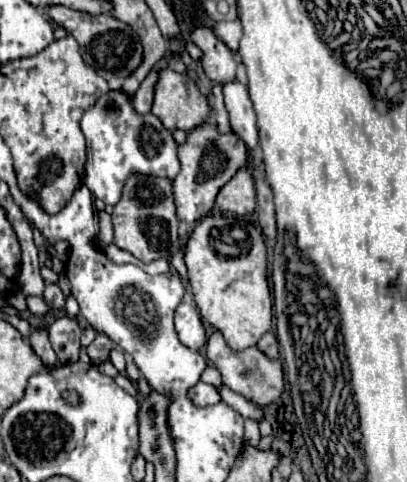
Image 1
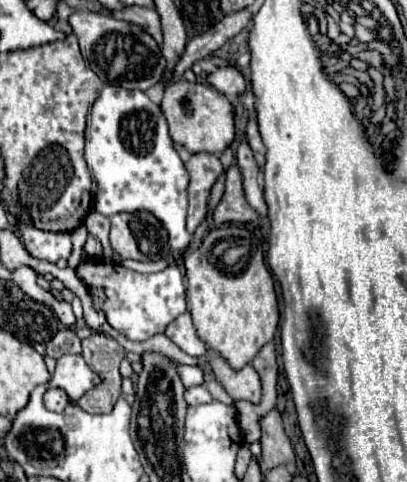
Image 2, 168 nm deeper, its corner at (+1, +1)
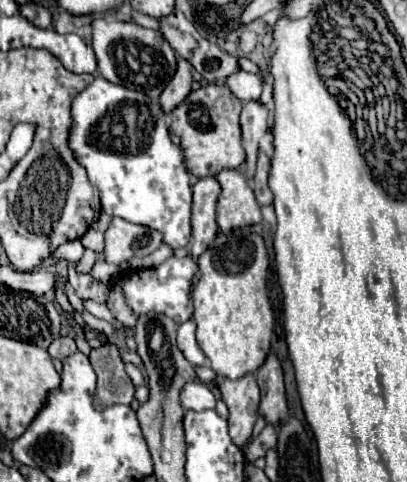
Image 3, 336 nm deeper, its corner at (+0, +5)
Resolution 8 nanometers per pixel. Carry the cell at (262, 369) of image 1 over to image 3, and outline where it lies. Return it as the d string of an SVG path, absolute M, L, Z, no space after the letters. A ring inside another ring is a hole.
M248 373L236 381L220 377L218 387L224 403L230 409L230 437L238 447L242 447L242 443L252 435L252 427L258 419L256 407L260 403L260 387L256 383L256 377L254 373Z

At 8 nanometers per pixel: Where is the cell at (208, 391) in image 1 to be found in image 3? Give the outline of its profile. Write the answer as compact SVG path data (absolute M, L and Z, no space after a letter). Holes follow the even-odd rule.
M192 381L186 383L182 393L180 393L184 409L194 409L194 411L204 411L204 409L214 409L216 399L210 391L210 387L202 381Z

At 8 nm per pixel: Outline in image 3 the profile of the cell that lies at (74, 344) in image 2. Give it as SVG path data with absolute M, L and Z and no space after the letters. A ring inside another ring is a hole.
M58 337L52 341L52 345L48 347L48 353L56 359L64 359L68 355L72 355L76 351L76 343L72 337Z

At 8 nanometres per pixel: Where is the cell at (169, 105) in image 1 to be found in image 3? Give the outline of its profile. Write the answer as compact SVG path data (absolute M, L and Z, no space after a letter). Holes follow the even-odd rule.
M208 83L192 91L176 109L172 109L172 133L180 137L180 147L186 157L186 169L196 177L216 175L222 169L236 169L244 163L244 149L240 143L240 109L242 103L232 95L224 83Z

